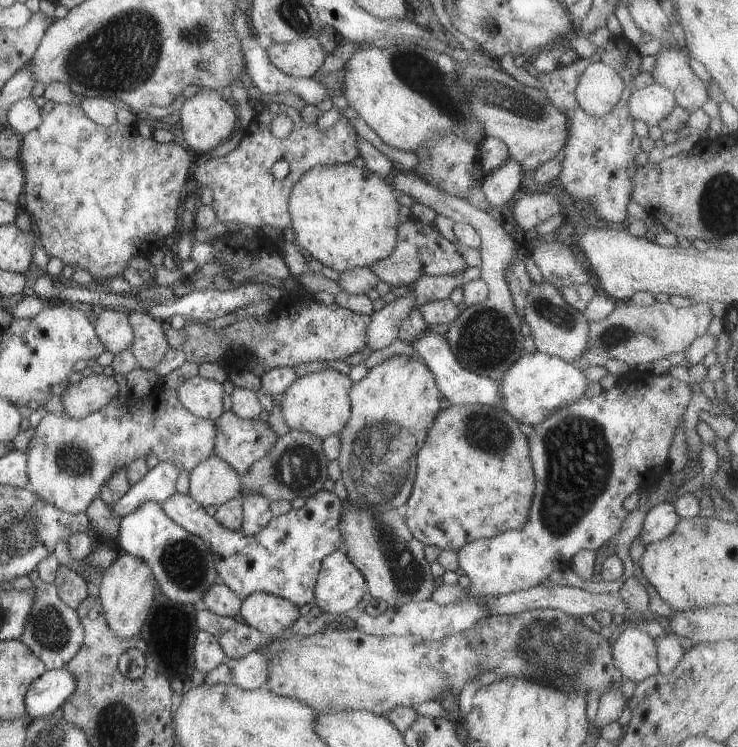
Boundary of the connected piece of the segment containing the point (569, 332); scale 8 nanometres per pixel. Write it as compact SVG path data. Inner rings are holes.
M533 284L527 290L524 308L525 323L531 331L531 338L538 352L557 356L565 362L574 363L583 358L583 354L589 354L589 323L583 312L572 308L559 294L559 289L553 284Z

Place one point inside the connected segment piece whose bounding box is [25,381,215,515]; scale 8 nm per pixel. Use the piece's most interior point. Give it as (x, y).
(68, 459)

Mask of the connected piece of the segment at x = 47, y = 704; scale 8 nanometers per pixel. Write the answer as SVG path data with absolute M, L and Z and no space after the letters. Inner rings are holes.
M65 668L52 669L33 680L25 692L28 720L51 716L75 688L75 676Z

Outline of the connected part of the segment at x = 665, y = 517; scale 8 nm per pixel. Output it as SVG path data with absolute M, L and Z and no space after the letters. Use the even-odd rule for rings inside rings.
M661 502L661 504L650 508L645 514L637 539L640 539L643 548L647 548L649 544L667 538L675 529L679 520L680 518L675 513L672 503Z

